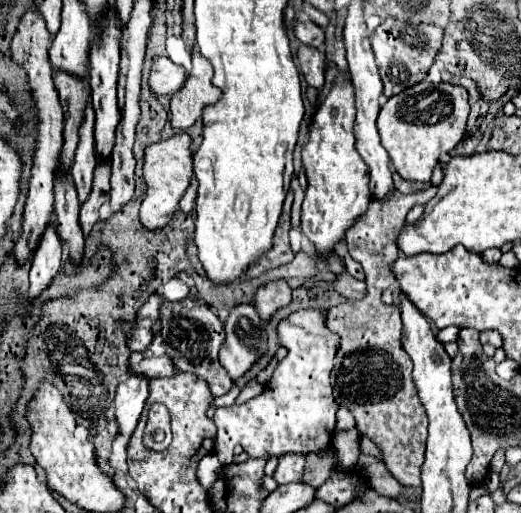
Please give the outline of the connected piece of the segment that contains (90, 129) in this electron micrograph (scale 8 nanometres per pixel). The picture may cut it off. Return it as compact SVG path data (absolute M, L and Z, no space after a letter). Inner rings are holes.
M92 103L86 105L84 121L80 125L80 143L76 149L76 157L70 169L70 175L78 187L80 201L86 199L92 187L92 173L96 167L96 151L94 151L94 107Z

